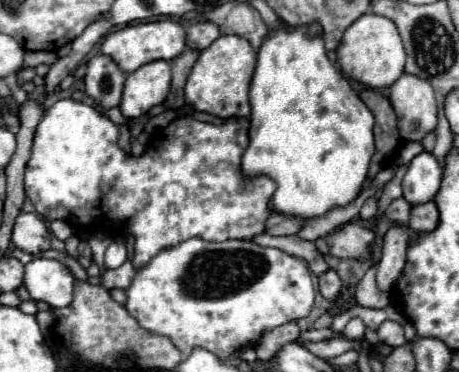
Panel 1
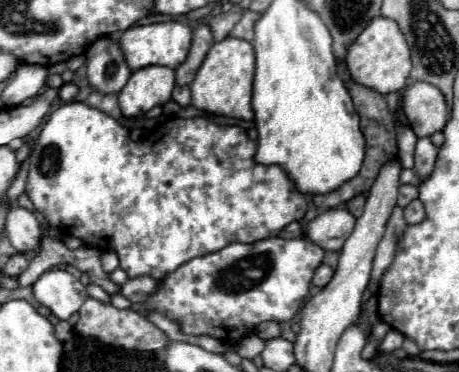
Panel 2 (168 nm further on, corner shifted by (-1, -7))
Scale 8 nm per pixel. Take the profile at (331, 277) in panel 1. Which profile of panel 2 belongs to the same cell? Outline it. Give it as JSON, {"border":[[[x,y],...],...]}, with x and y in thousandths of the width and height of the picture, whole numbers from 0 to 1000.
{"border":[[[699,710],[691,726],[686,726],[686,742],[682,742],[682,763],[695,769],[695,774],[708,774],[725,742],[725,720],[717,720],[712,710]]]}

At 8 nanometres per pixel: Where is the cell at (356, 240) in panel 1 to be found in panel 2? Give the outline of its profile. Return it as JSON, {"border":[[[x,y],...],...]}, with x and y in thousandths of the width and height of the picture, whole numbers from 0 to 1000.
{"border":[[[721,559],[695,575],[669,608],[669,634],[678,651],[699,661],[712,677],[743,677],[756,634],[773,613],[773,581],[760,565]]]}

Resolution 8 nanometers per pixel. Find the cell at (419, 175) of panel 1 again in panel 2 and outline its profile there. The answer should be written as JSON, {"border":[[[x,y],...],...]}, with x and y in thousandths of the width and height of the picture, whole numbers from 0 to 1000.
{"border":[[[913,371],[904,398],[900,457],[908,462],[917,489],[930,484],[930,473],[939,473],[939,462],[948,457],[948,430],[952,430],[952,398],[939,387],[939,371]]]}

